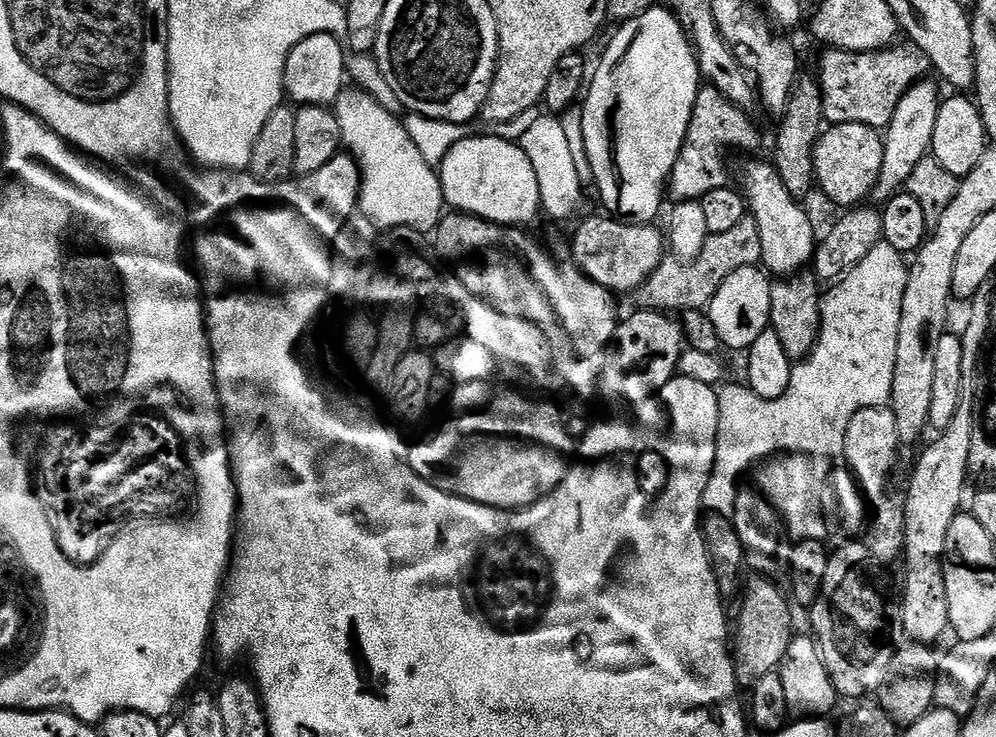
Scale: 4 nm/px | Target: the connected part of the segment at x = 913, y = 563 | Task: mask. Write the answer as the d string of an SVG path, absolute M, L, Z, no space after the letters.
M965 394L960 398L958 414L950 421L950 426L939 433L940 436L920 456L912 481L908 484L908 501L903 501L904 510L904 635L917 644L935 645L936 639L949 631L948 603L946 602L946 582L944 581L944 547L950 522L961 515L960 503L964 500L964 483L970 480L968 459L972 449L974 430L978 427L978 408Z

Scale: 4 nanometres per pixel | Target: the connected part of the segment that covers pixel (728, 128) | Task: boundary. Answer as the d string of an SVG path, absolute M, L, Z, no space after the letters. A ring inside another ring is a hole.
M713 86L701 87L690 118L688 138L678 154L678 162L668 181L667 191L673 201L703 201L706 194L729 187L728 152L752 152L760 144L760 132L741 105L733 104Z

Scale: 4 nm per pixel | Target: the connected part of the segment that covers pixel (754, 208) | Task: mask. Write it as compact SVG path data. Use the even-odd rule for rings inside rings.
M756 160L753 164L746 165L744 180L748 183L748 188L746 187L748 206L758 226L758 238L762 238L763 267L776 278L791 278L805 271L813 263L818 243L816 228L812 225L807 210L803 208L805 205L793 198L790 190L786 190L786 182L782 182L775 163L763 164L762 161Z

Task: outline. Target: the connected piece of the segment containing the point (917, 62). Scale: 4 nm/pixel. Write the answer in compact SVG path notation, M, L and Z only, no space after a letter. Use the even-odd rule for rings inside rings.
M900 42L890 48L882 48L874 52L843 52L840 48L828 48L820 60L818 79L824 91L824 118L829 125L865 124L877 130L887 129L894 118L894 110L898 110L898 102L915 84L925 79L927 72L933 71L930 58L922 54L922 50L911 42Z

